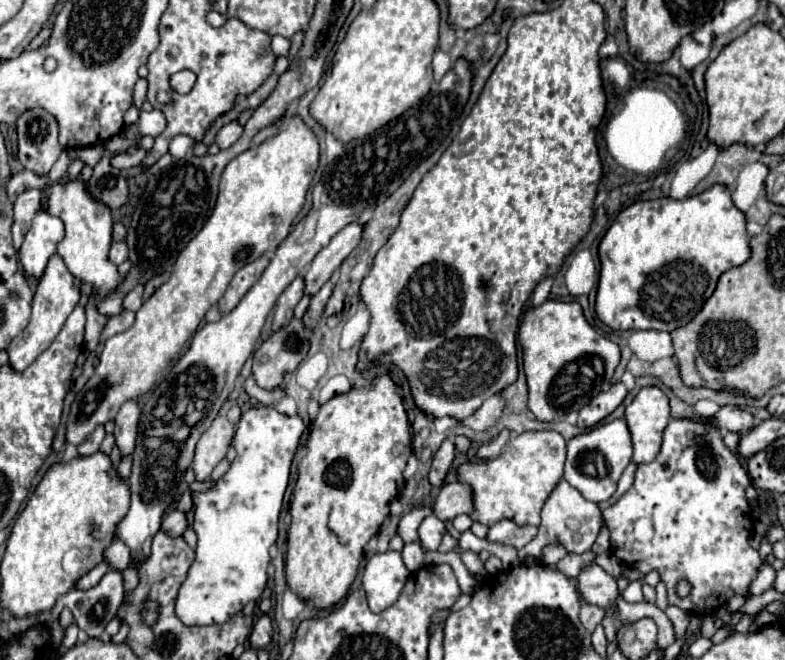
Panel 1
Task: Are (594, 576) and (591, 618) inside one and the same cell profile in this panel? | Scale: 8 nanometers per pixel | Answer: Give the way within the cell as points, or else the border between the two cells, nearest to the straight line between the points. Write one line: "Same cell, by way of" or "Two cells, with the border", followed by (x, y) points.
Two cells, with the border (583, 601), (589, 602), (590, 604), (595, 604), (596, 606), (600, 606), (600, 608), (605, 609)

